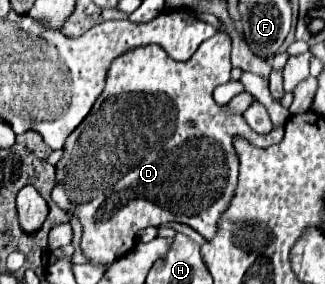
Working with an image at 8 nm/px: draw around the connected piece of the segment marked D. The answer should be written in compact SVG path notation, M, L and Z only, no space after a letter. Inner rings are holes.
M216 33L214 37L210 37L208 41L204 41L198 51L184 63L180 61L174 61L172 57L168 57L164 53L164 49L160 49L158 45L146 45L146 47L138 47L138 49L132 49L124 55L120 55L110 71L108 71L108 77L106 77L106 87L104 87L104 93L98 97L98 101L94 103L90 115L82 121L82 125L78 125L78 129L68 137L66 145L64 145L64 157L60 159L60 163L56 165L56 187L52 191L52 199L54 203L58 203L58 207L62 207L64 211L76 215L80 221L82 221L82 227L84 227L84 237L82 237L82 251L84 255L92 261L92 263L106 263L110 265L116 257L122 257L122 253L128 253L132 247L134 247L134 233L142 227L160 227L162 223L170 223L170 221L176 221L176 223L184 223L188 227L192 227L194 231L198 231L204 239L212 239L216 235L216 221L220 219L220 215L224 213L224 209L228 207L232 195L234 195L234 189L236 189L236 179L238 179L238 155L236 151L232 149L232 137L234 135L240 135L244 139L248 139L252 145L256 147L270 147L270 145L276 145L282 141L284 137L284 125L280 127L274 127L272 133L268 135L258 135L250 129L250 125L246 123L246 119L242 115L236 115L232 113L226 105L218 105L214 99L212 99L212 91L214 87L222 85L222 83L228 83L230 81L230 71L232 71L232 65L230 65L230 37L226 33Z

